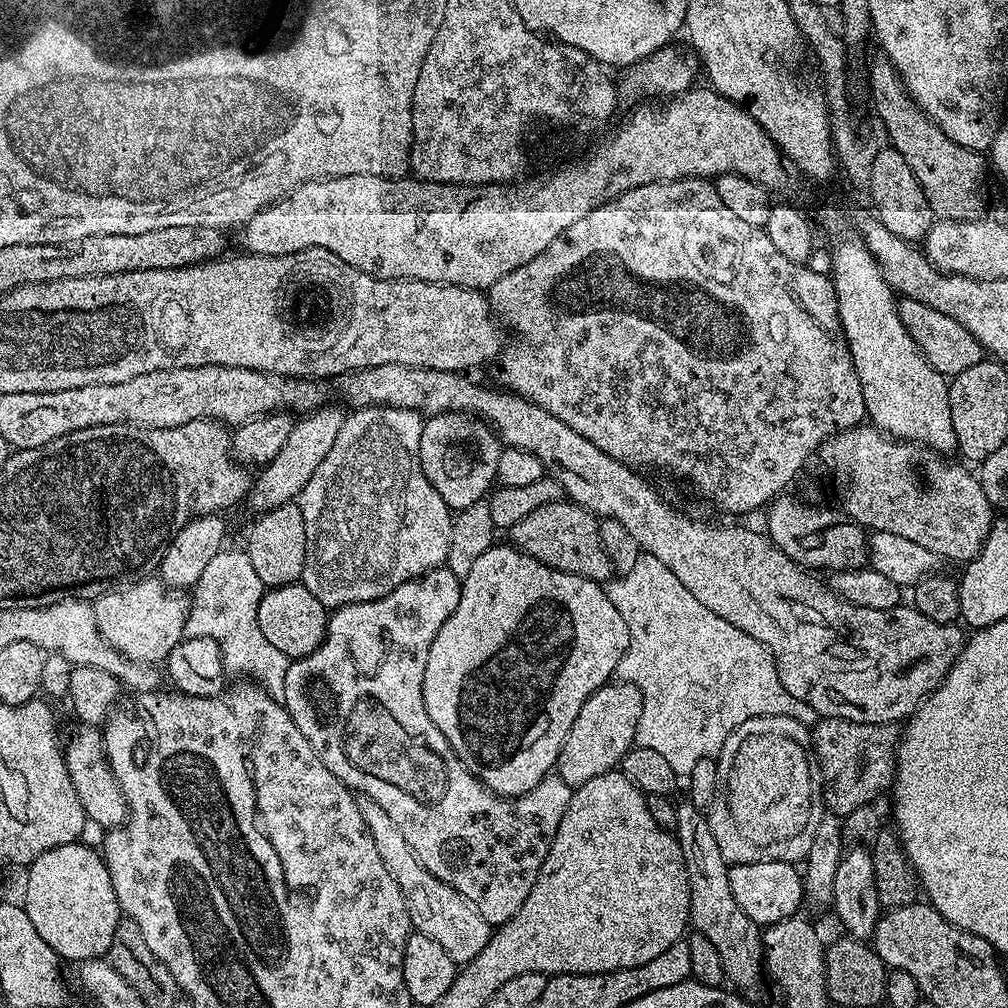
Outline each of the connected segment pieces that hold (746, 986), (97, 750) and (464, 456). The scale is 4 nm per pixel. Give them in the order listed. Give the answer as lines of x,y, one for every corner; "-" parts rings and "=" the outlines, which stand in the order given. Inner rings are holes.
691,802
676,804
678,822
674,829
676,841
680,843
682,858
686,862
686,874
690,882
690,924
701,932
722,954
722,966
727,983
745,1000
753,1002
764,992
766,969
764,967
764,937
761,925
747,916
734,902
734,893
730,890
728,877
729,863
722,858
718,850
718,841
714,839
714,830
710,830
707,815
=
80,724
77,732
72,737
67,737
66,743
63,745
64,761
68,766
70,780
74,782
74,792
78,794
78,802
82,802
82,810
85,817
93,825
99,826
105,830
119,828
128,818
128,800
124,797
121,790
121,781
114,778
112,767
108,765
108,759
104,753
104,738
99,727
91,724
=
443,412
424,420
420,465
430,486
442,494
442,502
450,509
474,506
493,491
501,451
500,437
483,420
467,412

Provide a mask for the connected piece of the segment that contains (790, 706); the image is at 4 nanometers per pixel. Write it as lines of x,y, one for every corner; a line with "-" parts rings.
642,554
638,558
638,562
634,562
634,570
627,572
621,580
624,581
621,582
620,588
609,587
607,593
610,602
614,602
618,614
622,614
622,618
630,630
632,641
628,647
628,652
622,658
622,662
618,662
615,679
626,684
638,686
638,690
642,690
644,705
642,706
642,718
638,722
638,730
636,731
636,744
662,754
670,762
677,774
692,772
694,766
698,766
698,762
719,754
726,742
726,738
730,738
732,731
738,726
742,726
742,722
746,722
750,718
785,716
786,718
794,718
798,722
809,726
815,726
820,723
822,717
814,710
814,706
806,706
806,702
801,702
800,699
794,698
794,694
790,694
790,690
786,690
786,686
782,686
782,678
778,678
778,670
771,654
757,640
750,638
750,634
738,630
738,626
730,626
730,622
726,622
726,618
718,618
718,614
714,614
714,610
706,610
706,606
702,606
702,602
698,602
698,598
694,598
694,594
690,594
690,590
686,590
686,586
682,586
682,582
678,582
678,577
674,574
674,570
662,566
662,562
658,562
658,558

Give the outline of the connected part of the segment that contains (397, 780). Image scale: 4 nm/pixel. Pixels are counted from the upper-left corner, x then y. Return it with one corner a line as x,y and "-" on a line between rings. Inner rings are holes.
448,567
435,568
425,576
408,580
382,598
370,602
343,604
342,607
335,609
329,615
328,633
324,635
322,646
318,646
318,650
314,650
314,654
289,663
286,670
286,686
284,687
282,703
287,708
294,726
298,726
298,730
302,730
306,742
310,742
310,746
314,746
318,758
322,758
324,765
347,788
355,790
361,796
372,798
378,806
382,806
382,810
386,810
388,817
394,821
394,826
398,826
402,838
406,838
406,842
410,842
410,850
414,850
418,862
422,862
422,866
426,870
430,870
430,874
434,874
434,878
446,882
446,886
458,890
458,894
462,894
462,898
474,902
474,906
478,906
478,914
482,914
482,918
486,918
488,924
499,926
510,918
514,918
514,914
518,914
522,902
526,902
526,894
530,894
534,882
538,878
538,870
542,870
542,862
546,862
550,842
554,842
554,834
558,834
558,822
562,822
562,814
566,814
566,806
570,806
570,798
574,790
566,782
562,782
560,776
550,774
546,778
542,778
542,782
538,782
538,786
534,786
534,790
530,790
526,794
511,798
500,796
489,790
474,774
470,774
470,770
466,770
466,766
460,761
458,754
454,754
450,742
446,742
442,730
438,730
438,726
434,726
434,722
430,722
430,714
426,714
426,702
422,694
422,682
426,674
426,658
430,654
430,646
434,646
434,638
438,638
438,630
442,630
442,622
446,622
446,618
450,618
450,614
454,614
454,609
458,607
461,583
462,580
452,574
-
366,690
372,692
372,696
376,696
376,702
374,700
366,702
-
350,696
354,700
352,712
350,712
350,706
346,706
350,702

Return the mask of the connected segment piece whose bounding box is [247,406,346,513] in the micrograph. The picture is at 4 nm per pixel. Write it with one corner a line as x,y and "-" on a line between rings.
331,406
317,408
315,412
301,415
293,423
290,438
286,438
282,450
274,454
272,461
263,465
261,472
264,473
255,477
252,490
248,494
247,503
253,504
257,513
293,503
304,491
306,482
314,478
314,470
322,466
322,458
326,458
326,454
330,454
331,448
334,447
334,442
338,439
338,430
342,430
346,412
343,407
340,408

